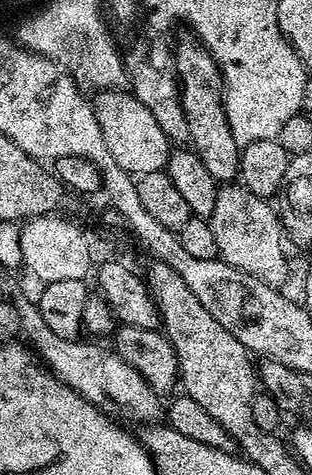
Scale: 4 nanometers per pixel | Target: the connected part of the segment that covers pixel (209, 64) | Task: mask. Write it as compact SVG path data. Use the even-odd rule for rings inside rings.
M188 35L175 45L173 54L177 68L177 84L180 86L182 109L190 132L189 145L199 155L203 167L219 183L229 183L240 174L242 146L237 144L227 123L225 114L225 81L217 60L211 56L206 45L202 45L196 36Z

